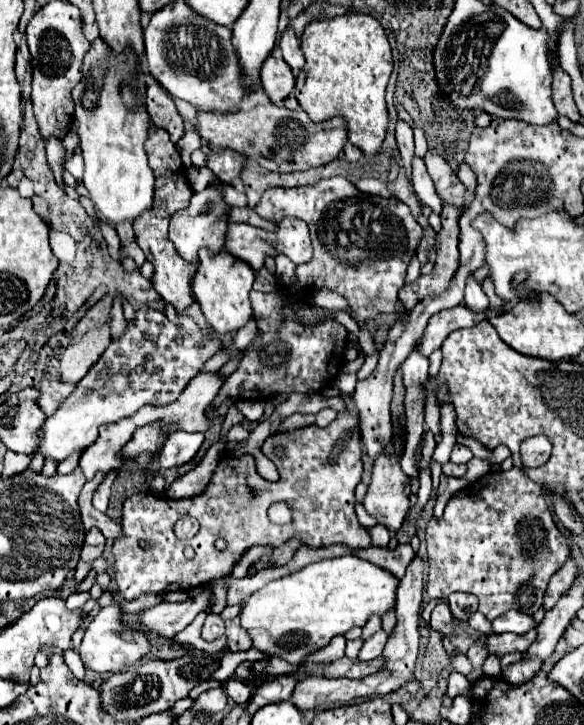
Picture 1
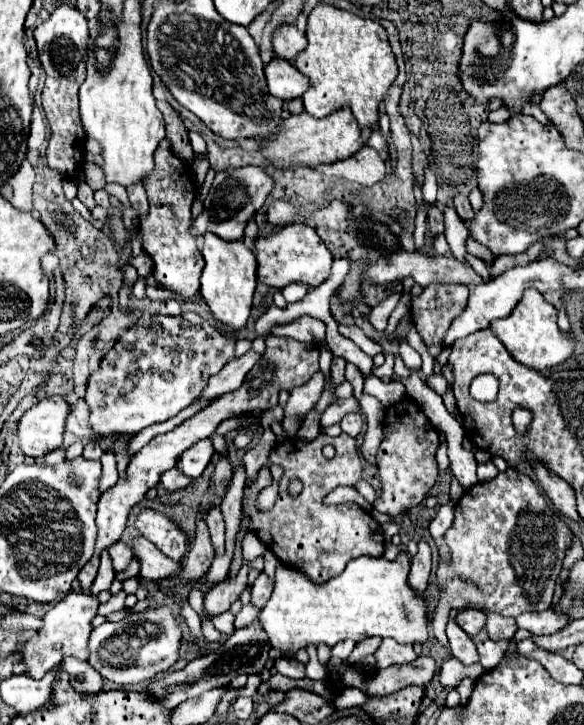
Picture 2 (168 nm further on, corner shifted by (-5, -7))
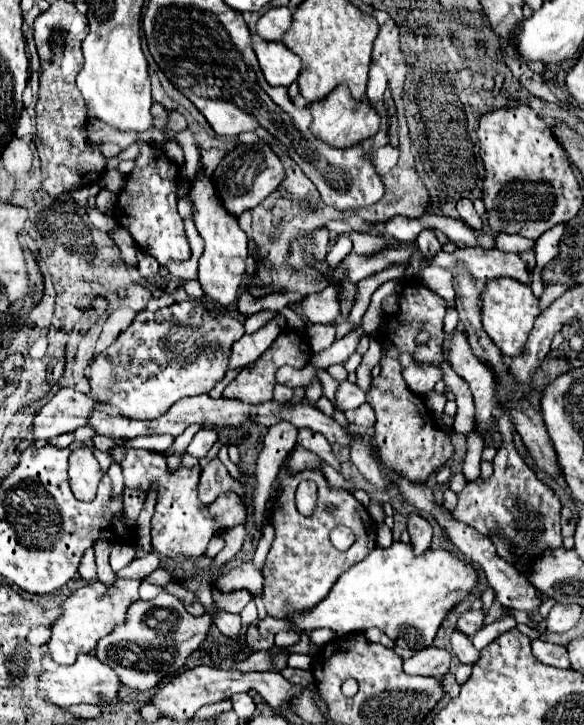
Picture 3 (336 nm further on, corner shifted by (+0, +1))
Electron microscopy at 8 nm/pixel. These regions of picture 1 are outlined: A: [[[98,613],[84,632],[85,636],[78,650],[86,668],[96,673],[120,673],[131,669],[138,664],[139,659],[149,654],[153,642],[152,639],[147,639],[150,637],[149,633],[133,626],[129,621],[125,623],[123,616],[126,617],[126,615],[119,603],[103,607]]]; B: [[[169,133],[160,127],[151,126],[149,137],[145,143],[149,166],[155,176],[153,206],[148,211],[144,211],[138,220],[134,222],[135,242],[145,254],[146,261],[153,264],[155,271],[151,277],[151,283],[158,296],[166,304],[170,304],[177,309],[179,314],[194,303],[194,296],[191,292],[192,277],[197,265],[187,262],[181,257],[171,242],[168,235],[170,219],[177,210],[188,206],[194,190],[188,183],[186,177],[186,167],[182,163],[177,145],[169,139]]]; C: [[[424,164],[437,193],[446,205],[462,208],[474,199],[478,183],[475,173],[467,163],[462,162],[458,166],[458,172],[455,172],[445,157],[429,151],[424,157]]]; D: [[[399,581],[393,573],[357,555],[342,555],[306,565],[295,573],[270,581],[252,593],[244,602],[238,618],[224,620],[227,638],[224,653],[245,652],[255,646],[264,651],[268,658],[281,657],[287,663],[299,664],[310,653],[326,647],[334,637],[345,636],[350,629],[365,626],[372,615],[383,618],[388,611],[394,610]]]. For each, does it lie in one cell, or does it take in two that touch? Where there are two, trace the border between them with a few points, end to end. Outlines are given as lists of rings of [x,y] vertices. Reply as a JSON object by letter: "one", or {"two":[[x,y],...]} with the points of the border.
{"A":"one","B":"one","C":{"two":[[457,172],[456,175],[465,188],[465,199],[467,201]]},"D":{"two":[[238,617],[240,624],[246,630],[254,645]]}}

